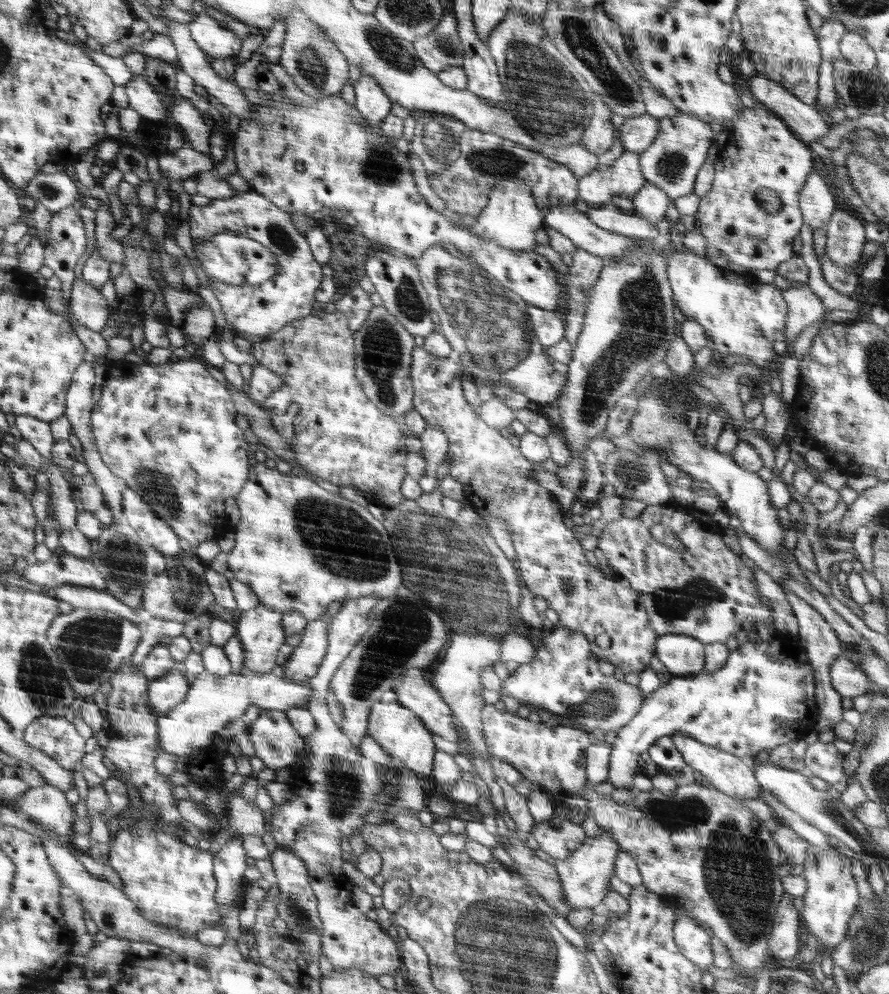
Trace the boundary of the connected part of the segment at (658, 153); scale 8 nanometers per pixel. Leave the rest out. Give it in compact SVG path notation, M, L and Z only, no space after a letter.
M691 114L659 118L657 125L656 140L640 153L640 171L647 183L663 190L670 200L676 200L693 192L698 171L706 162L716 135L710 123Z

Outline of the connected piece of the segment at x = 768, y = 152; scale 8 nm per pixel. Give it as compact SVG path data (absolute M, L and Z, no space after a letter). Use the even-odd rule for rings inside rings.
M764 106L759 108L743 107L739 119L734 123L733 131L724 149L720 152L719 163L715 166L713 185L700 199L697 214L700 232L706 240L715 246L724 256L748 270L774 271L782 262L786 262L796 253L792 247L794 238L803 227L803 215L799 208L799 195L806 185L806 179L813 170L812 150L808 144L800 141L780 117ZM764 188L774 189L780 198L780 211L770 215L758 206L756 194Z

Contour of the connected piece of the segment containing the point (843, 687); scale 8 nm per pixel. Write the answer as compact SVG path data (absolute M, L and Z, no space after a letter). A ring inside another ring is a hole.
M845 655L838 656L830 666L831 686L844 698L855 698L866 694L869 678L865 672L857 668Z

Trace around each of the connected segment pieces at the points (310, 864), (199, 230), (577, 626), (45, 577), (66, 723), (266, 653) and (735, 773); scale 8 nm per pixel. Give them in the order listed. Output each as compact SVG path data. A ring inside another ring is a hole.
M361 596L345 601L340 611L332 617L330 630L326 634L326 656L316 675L309 679L312 696L307 709L316 721L315 731L305 737L304 755L310 755L310 768L303 777L290 782L295 795L283 805L273 804L268 814L272 836L278 847L287 848L306 865L309 887L317 899L317 911L323 924L321 952L335 970L361 968L376 978L388 974L394 977L402 964L398 941L353 905L353 887L342 873L340 844L344 838L349 840L352 835L361 832L366 823L364 816L371 812L375 794L383 790L387 778L382 773L381 765L365 758L358 746L353 745L334 723L328 709L328 686L344 659L368 631L372 611L380 599L379 596Z
M249 190L232 198L212 199L208 206L192 205L188 215L191 239L195 244L209 240L219 232L231 230L263 243L278 260L278 274L263 285L238 288L220 284L214 278L209 279L227 320L227 327L232 328L236 335L251 343L262 342L292 321L312 315L314 293L324 278L322 265L314 260L306 237L292 225L290 213L276 207L258 191Z
M414 347L412 350L410 378L413 386L413 408L426 420L428 427L438 427L447 436L448 448L445 464L449 475L459 482L463 488L463 498L480 517L488 524L495 518L501 518L507 524L511 534L516 558L519 562L519 572L525 587L535 596L546 599L547 608L554 610L560 617L560 626L564 629L580 632L590 642L590 652L594 659L610 661L614 669L622 673L640 675L650 667L650 661L655 656L655 643L658 634L654 632L648 620L648 614L639 598L639 594L622 578L622 585L614 577L606 576L584 557L584 550L579 540L562 522L557 504L547 488L540 486L533 477L533 466L536 464L524 458L519 447L513 446L507 438L500 435L499 430L487 426L466 401L462 392L462 372L464 368L455 356L434 356L424 347ZM607 634L610 638L609 648L600 648L595 643L596 637Z
M66 552L54 554L45 562L37 561L32 566L28 564L24 577L50 589L61 584L90 586L100 591L107 588L105 576L91 558L85 559Z
M46 715L35 718L22 732L28 747L38 749L74 772L84 758L85 738L77 731L72 719Z
M259 602L256 609L239 613L236 617L238 639L244 648L244 671L275 672L276 662L281 658L279 650L285 644L286 635L283 628L283 614L264 606Z
M683 732L671 734L674 747L682 755L684 763L694 771L702 774L705 781L711 784L716 790L738 799L760 799L761 786L756 780L755 774L749 763L729 754L726 751L716 749L714 746L707 746L698 739L688 736Z

